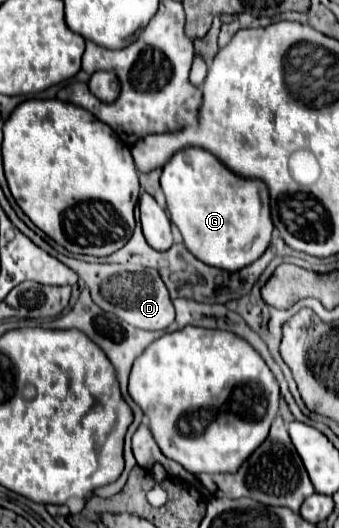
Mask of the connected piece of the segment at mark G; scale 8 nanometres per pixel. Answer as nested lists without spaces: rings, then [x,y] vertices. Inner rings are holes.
[[[200,147],[178,151],[162,169],[160,177],[170,221],[182,233],[186,249],[202,263],[224,271],[238,271],[254,263],[272,237],[270,199],[262,181],[242,179],[230,173],[212,153]]]

